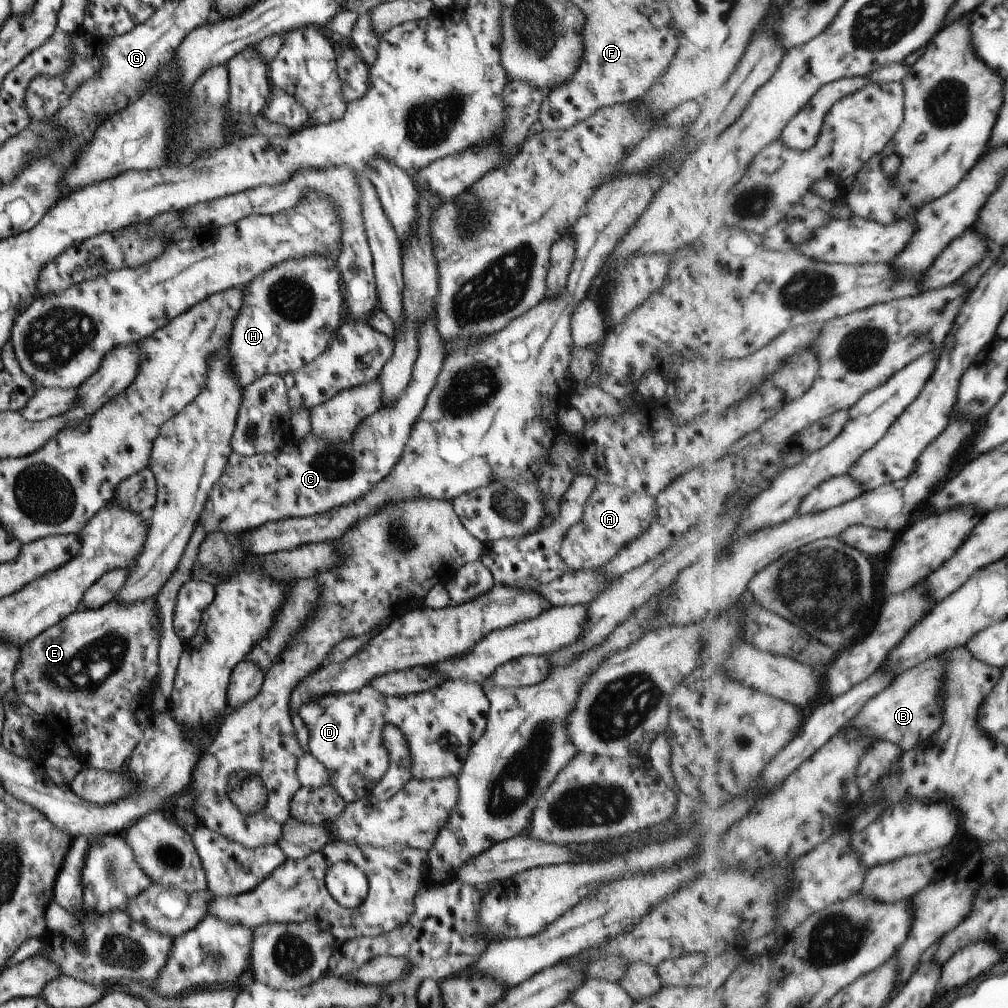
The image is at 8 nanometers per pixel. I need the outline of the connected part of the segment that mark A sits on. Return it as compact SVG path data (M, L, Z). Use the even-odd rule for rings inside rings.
M597 483L586 500L582 517L564 532L558 555L573 570L604 567L619 549L646 531L655 512L654 497L609 483Z

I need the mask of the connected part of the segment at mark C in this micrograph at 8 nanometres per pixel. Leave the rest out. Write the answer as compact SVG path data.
M433 315L422 321L418 343L412 379L406 390L392 405L381 406L361 421L350 441L329 443L315 439L309 432L300 440L290 437L275 453L241 457L231 451L199 515L198 522L204 532L241 534L266 522L321 514L369 492L369 488L375 486L399 460L411 427L441 370L444 354Z

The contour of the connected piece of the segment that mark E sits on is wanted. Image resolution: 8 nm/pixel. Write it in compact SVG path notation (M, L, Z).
M150 597L149 599L145 599L144 601L137 601L136 603L131 603L125 605L124 603L117 603L115 600L111 600L108 603L105 603L103 606L99 607L98 609L87 609L86 611L77 610L73 611L69 616L66 616L61 622L54 624L52 627L46 628L41 634L38 634L35 638L32 638L29 642L26 642L25 645L19 646L19 660L15 667L12 679L13 679L13 688L18 694L18 700L21 701L23 704L26 704L33 712L36 712L39 715L45 715L46 713L55 714L58 719L60 719L66 726L69 728L69 734L72 738L72 742L75 746L76 756L78 762L82 765L82 767L91 767L100 771L107 771L107 772L118 772L119 768L123 766L123 762L130 757L130 754L133 752L135 745L139 742L139 739L142 737L143 734L143 722L146 721L147 715L143 713L143 709L141 707L141 700L138 700L139 694L141 692L147 692L149 690L149 686L151 686L151 682L153 682L153 678L155 678L155 674L157 674L157 666L158 666L158 640L159 640L159 631L156 630L156 618L157 618L157 604L155 602L155 598Z

